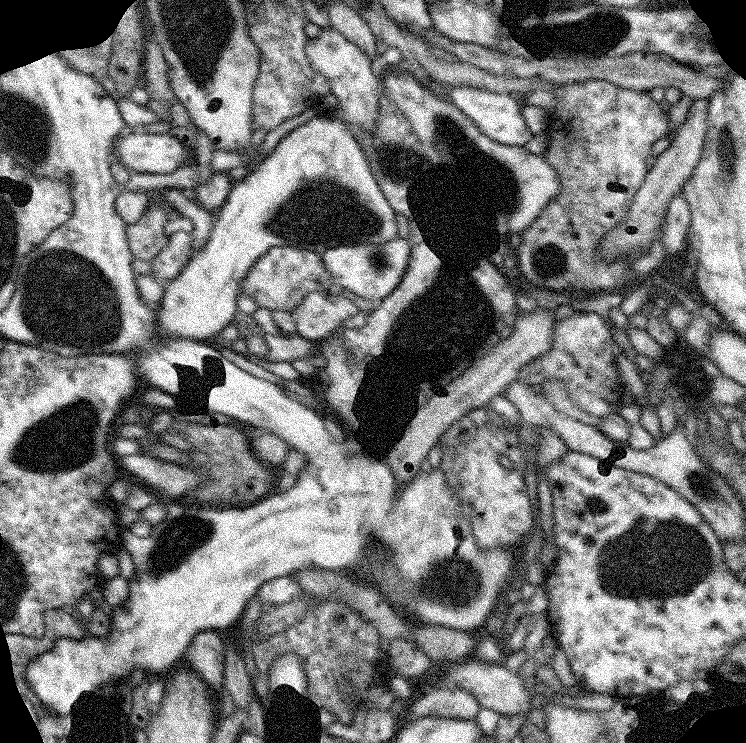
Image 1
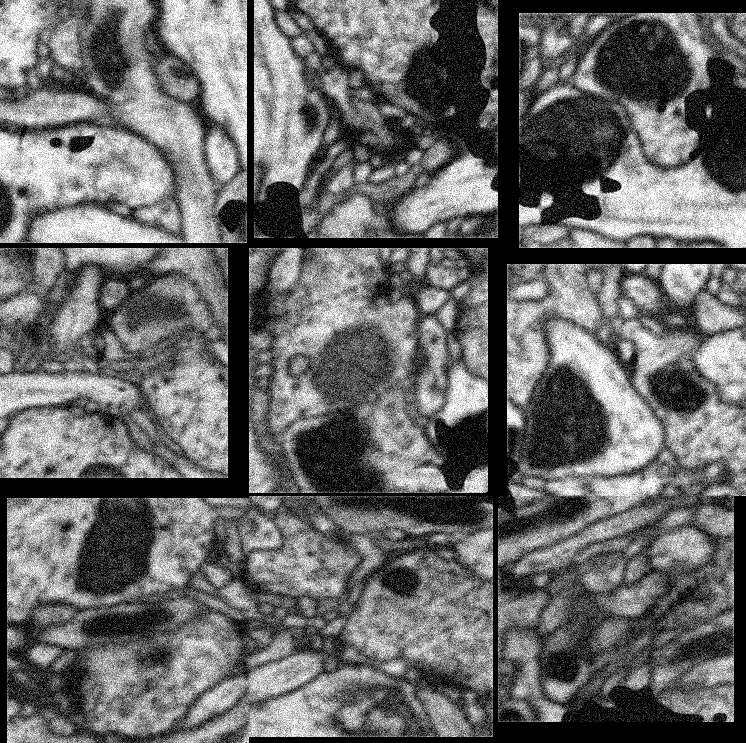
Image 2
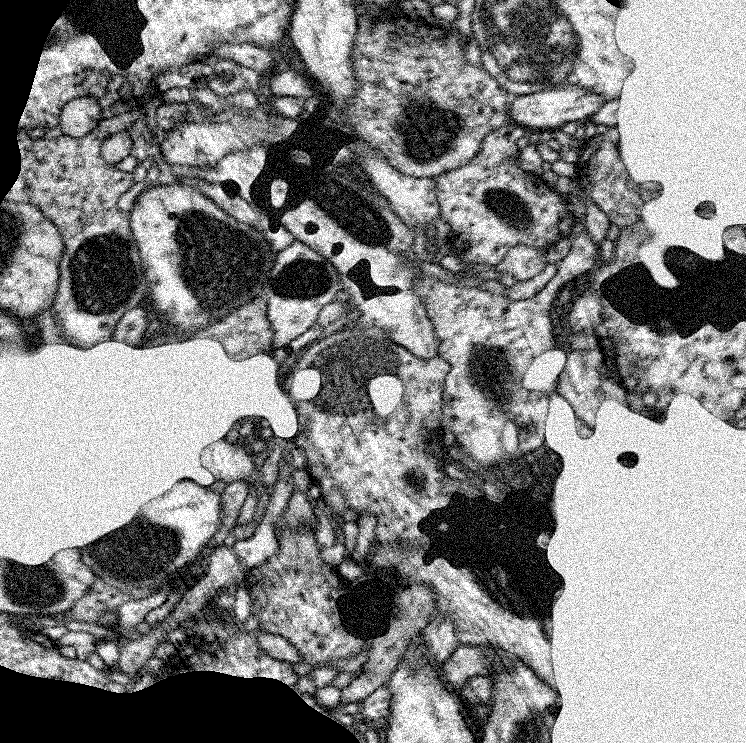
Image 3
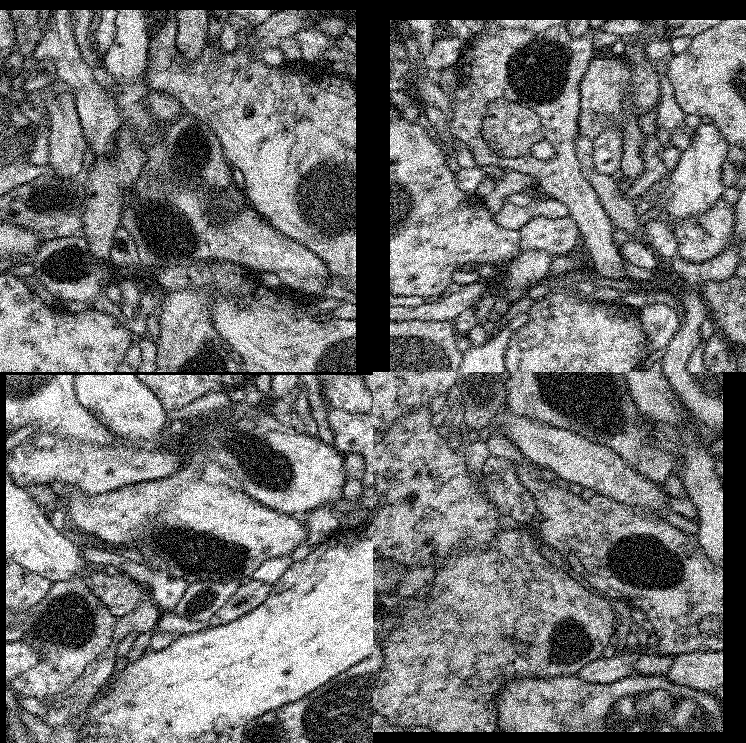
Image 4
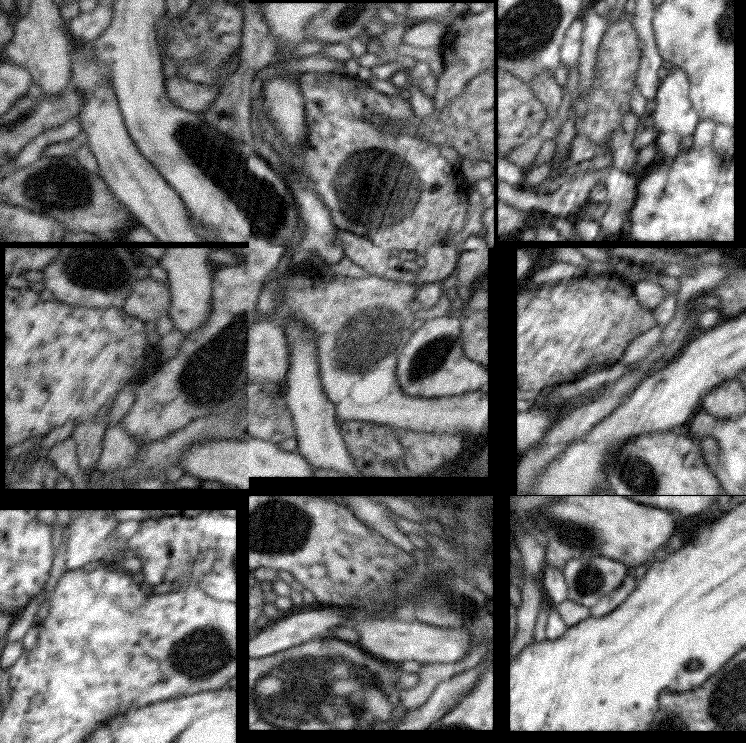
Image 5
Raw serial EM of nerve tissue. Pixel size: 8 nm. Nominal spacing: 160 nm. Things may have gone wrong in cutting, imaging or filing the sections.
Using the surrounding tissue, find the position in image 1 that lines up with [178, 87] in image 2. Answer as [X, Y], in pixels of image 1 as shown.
[210, 650]

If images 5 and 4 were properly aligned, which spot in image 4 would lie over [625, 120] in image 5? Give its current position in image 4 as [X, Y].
[652, 159]

